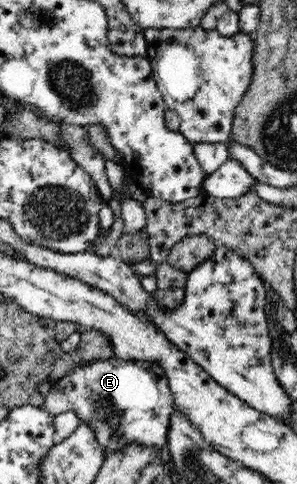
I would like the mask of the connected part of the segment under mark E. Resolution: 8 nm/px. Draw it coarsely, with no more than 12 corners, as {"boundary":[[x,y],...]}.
{"boundary":[[80,362],[44,391],[105,455],[166,444],[175,408],[160,364]]}

